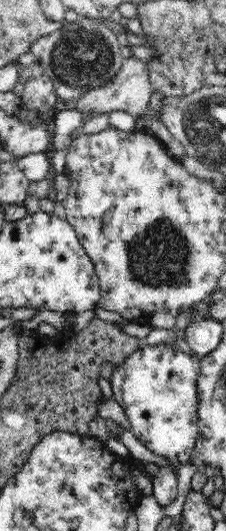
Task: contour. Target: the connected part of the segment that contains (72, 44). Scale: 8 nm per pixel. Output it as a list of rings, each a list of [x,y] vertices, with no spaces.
[[[83,17],[71,23],[61,23],[61,27],[52,34],[37,38],[32,42],[30,51],[38,56],[37,71],[52,80],[57,98],[66,104],[74,104],[88,94],[88,90],[102,88],[117,76],[116,72],[125,58],[122,56],[123,46],[116,35],[100,19]]]

